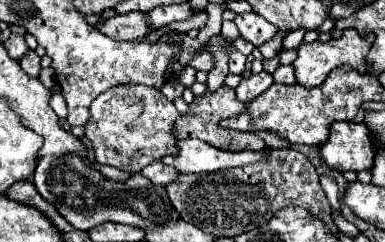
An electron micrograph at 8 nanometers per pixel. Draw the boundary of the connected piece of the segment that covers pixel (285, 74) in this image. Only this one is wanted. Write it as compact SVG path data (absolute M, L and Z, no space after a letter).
M279 66L273 72L273 78L277 84L295 84L295 74L293 74L291 66Z

